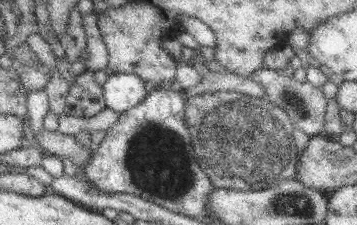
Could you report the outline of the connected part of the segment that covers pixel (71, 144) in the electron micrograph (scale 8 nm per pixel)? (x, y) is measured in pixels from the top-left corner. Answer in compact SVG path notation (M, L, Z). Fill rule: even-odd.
M42 130L33 136L39 151L48 151L52 155L65 157L78 166L78 169L91 156L92 147L83 147L77 143L74 136L64 135L58 130Z

